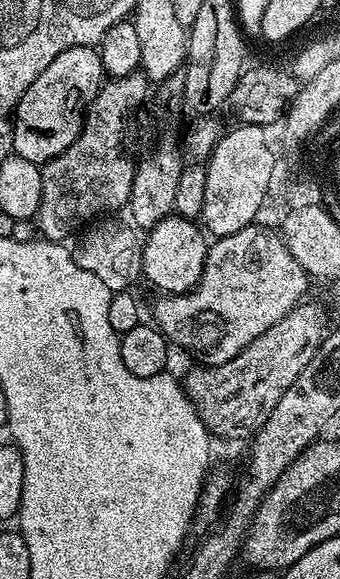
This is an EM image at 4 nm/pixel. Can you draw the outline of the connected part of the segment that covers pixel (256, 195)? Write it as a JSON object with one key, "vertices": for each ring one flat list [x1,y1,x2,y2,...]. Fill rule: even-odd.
{"vertices":[[241,123,221,135,220,141,216,143,211,156,206,160,206,199,202,206,202,214,199,219,203,227,207,229,213,237,219,238,229,236,238,230,242,230,246,225,253,223,260,212,260,207,264,204,264,199,270,195,270,176,274,173,274,166,278,162,277,153,266,146,265,135,258,125]]}

